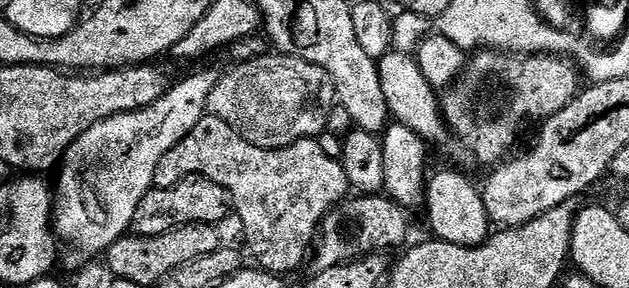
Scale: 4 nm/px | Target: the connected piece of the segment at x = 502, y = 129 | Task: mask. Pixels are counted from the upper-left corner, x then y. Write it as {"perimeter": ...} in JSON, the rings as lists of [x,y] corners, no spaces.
{"perimeter":[[[480,49],[467,60],[460,78],[439,96],[440,109],[461,149],[491,168],[509,154],[527,123],[550,118],[576,98],[582,87],[580,79],[576,64],[563,55],[517,55]]]}

